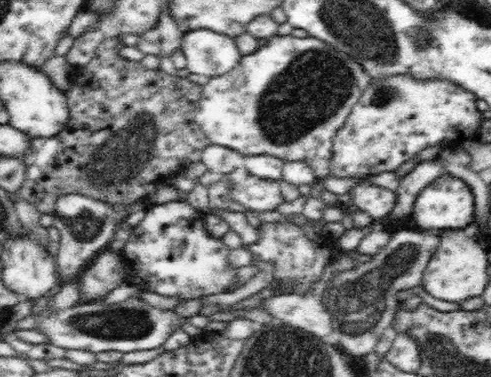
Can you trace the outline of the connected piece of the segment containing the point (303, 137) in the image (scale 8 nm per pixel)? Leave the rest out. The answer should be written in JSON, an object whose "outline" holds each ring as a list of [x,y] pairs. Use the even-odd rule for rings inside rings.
{"outline":[[[272,35],[272,38],[268,38],[268,42],[264,46],[260,46],[258,50],[250,54],[241,55],[240,62],[226,74],[203,80],[194,113],[196,114],[196,122],[200,125],[200,129],[208,134],[209,143],[226,146],[226,148],[234,149],[244,156],[264,154],[278,157],[283,161],[306,161],[312,167],[312,170],[314,170],[316,178],[325,179],[326,177],[330,177],[328,173],[328,162],[331,159],[332,137],[343,125],[345,119],[348,118],[363,90],[369,86],[370,81],[369,74],[365,72],[360,64],[322,40],[312,38],[311,36],[308,38],[294,38],[292,35]]]}

